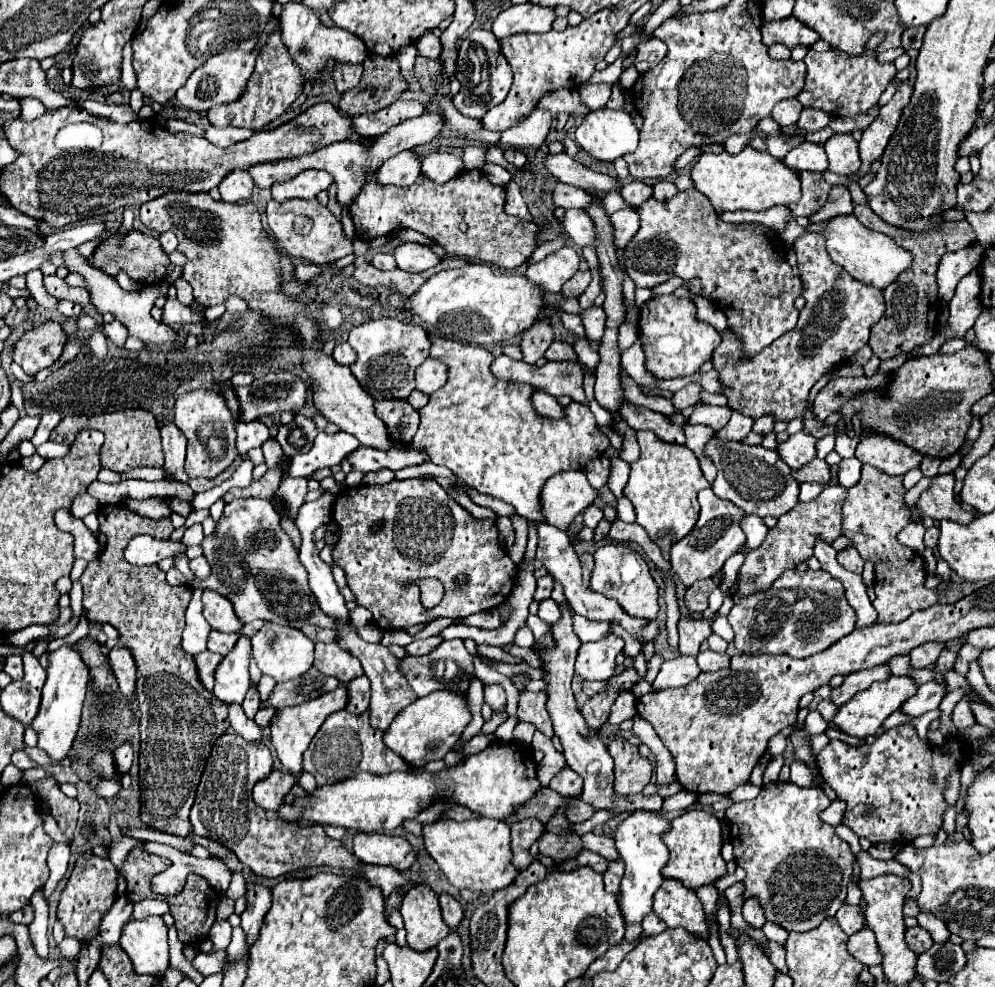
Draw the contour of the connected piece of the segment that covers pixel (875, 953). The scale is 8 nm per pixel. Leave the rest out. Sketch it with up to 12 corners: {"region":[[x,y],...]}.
{"region":[[872,929],[848,937],[846,949],[866,967],[882,963]]}

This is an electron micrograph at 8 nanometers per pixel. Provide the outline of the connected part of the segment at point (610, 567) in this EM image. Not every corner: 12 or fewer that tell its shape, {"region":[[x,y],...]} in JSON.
{"region":[[628,545],[594,553],[592,591],[656,619],[658,585]]}

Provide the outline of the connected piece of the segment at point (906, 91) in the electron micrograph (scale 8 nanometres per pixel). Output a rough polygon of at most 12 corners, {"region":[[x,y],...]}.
{"region":[[910,81],[884,105],[860,139],[864,177],[870,163],[880,159],[902,109],[912,97]]}

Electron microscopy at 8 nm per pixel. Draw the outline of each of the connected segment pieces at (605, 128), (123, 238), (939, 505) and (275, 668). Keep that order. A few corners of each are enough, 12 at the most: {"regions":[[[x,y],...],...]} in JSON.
{"regions":[[[604,107],[582,117],[576,143],[612,163],[638,147],[626,111]],[[132,229],[114,233],[89,262],[140,285],[166,277],[170,259],[158,239]],[[954,473],[936,475],[916,507],[932,519],[970,523],[956,503]],[[264,623],[252,637],[262,673],[288,681],[314,663],[294,627]]]}

